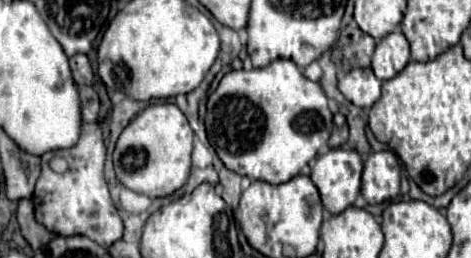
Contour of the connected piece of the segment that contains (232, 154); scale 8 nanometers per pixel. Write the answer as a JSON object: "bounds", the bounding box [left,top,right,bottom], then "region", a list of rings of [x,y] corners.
{"bounds":[205,60,333,184],"region":[[[275,60],[265,68],[231,70],[227,72],[217,90],[207,100],[205,116],[207,136],[221,162],[251,180],[265,180],[269,184],[283,184],[297,176],[309,160],[313,160],[321,146],[327,144],[333,128],[333,114],[327,108],[327,96],[319,82],[303,76],[301,68],[293,60]]]}

